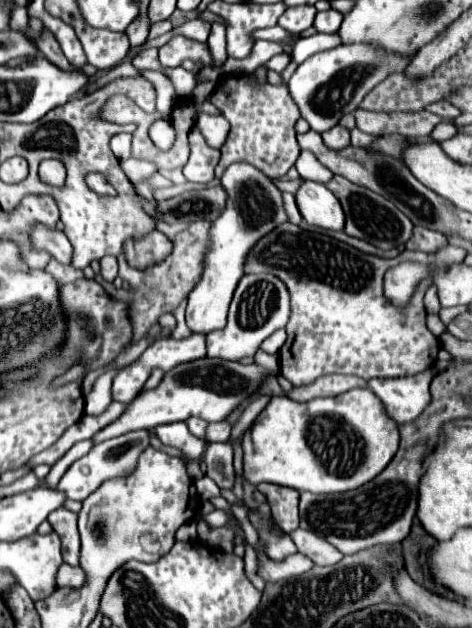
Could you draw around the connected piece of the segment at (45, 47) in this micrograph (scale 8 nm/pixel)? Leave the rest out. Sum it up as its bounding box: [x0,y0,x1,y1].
[37,30,77,72]

